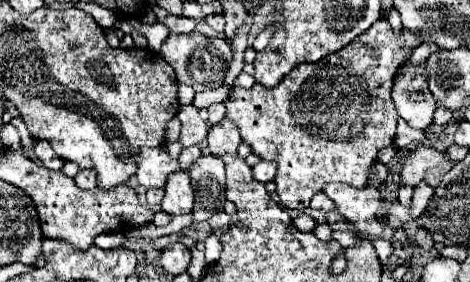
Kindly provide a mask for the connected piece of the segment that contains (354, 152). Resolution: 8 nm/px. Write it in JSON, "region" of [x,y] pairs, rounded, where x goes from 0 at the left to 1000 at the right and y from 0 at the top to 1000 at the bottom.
{"region":[[[806,71],[789,92],[789,106],[781,106],[781,121],[768,121],[755,149],[747,149],[747,163],[721,177],[721,191],[632,234],[585,312],[564,312],[555,298],[543,298],[530,319],[504,305],[491,312],[487,348],[474,362],[479,418],[509,447],[517,504],[526,504],[543,546],[589,574],[585,652],[606,738],[640,752],[657,730],[666,688],[683,681],[700,645],[734,645],[755,667],[785,652],[785,610],[806,525],[832,518],[840,496],[849,404],[832,362],[832,305],[845,241],[874,199],[879,170],[891,163],[896,142],[896,128],[879,121],[870,121],[870,135],[845,135],[832,85],[823,71]]]}

